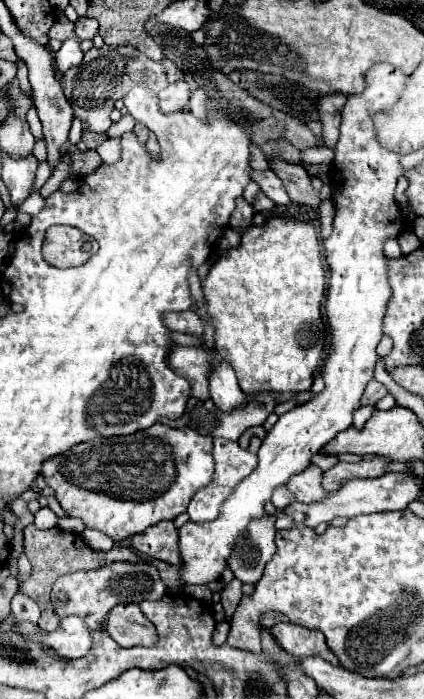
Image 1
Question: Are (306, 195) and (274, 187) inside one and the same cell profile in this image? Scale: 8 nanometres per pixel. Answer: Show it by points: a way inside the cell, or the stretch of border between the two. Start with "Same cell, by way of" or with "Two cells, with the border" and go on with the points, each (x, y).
Two cells, with the border (270, 169), (272, 169), (281, 179), (283, 179), (286, 190), (288, 191), (288, 196), (291, 196), (291, 201), (294, 203), (294, 205)

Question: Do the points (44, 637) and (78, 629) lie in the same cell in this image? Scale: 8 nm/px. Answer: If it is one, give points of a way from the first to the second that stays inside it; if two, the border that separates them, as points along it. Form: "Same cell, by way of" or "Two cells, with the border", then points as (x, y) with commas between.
Same cell, by way of (78, 636)

